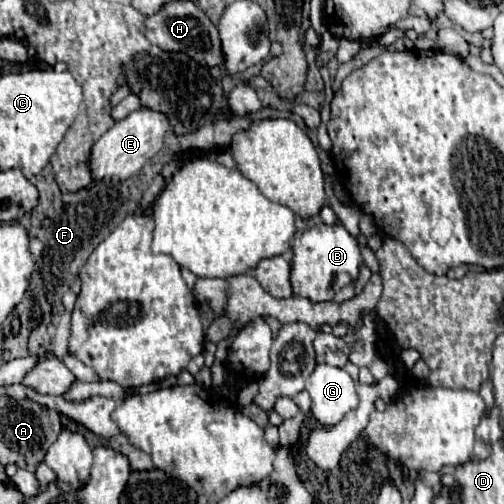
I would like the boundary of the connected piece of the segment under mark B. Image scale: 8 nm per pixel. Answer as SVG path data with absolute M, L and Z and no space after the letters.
M318 223L306 229L294 247L294 257L290 261L290 281L296 297L310 299L312 303L332 301L332 297L348 283L358 279L358 267L362 263L358 241L342 225Z

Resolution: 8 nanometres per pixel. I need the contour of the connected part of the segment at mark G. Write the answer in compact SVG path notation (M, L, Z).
M316 365L306 379L306 391L312 397L312 413L322 425L336 425L358 405L356 383L340 367Z

